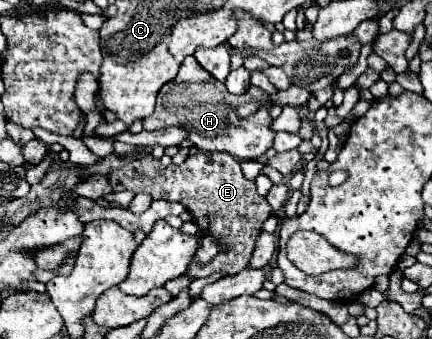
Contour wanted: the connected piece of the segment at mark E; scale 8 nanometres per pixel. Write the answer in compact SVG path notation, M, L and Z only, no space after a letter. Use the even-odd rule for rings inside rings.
M195 150L195 154L191 154L181 166L175 166L175 164L163 166L157 158L147 154L141 160L135 160L131 164L127 164L125 168L111 172L109 182L113 186L113 192L121 192L121 190L131 190L135 194L147 192L159 200L183 204L193 214L195 224L205 234L209 234L219 246L223 242L231 246L231 250L227 254L221 252L207 266L195 264L195 258L193 258L187 274L191 274L195 278L205 278L205 276L211 276L213 272L221 272L221 270L225 270L229 274L237 274L237 272L245 270L251 260L255 240L261 234L261 224L273 212L267 198L257 194L255 182L251 182L243 176L239 162L231 154L225 154L225 152Z

